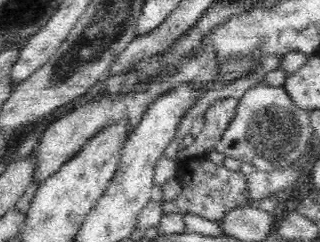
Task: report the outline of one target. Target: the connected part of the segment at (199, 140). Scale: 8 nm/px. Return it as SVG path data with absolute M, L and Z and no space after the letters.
M236 97L215 101L205 111L203 129L186 151L179 152L176 163L180 158L185 158L186 156L206 156L210 150L214 149L222 134L226 131L228 124L233 120L238 103L239 100Z

